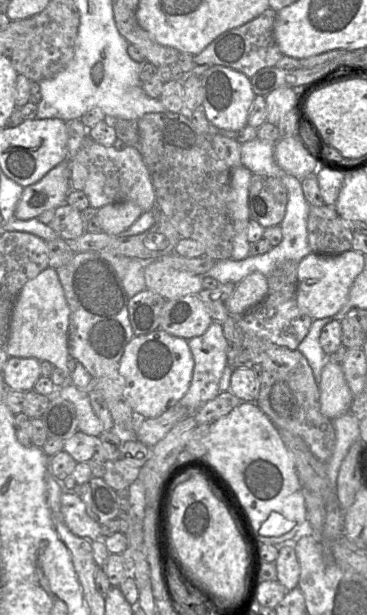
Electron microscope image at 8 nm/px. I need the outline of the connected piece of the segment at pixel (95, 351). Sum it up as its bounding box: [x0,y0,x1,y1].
[56,251,135,379]

